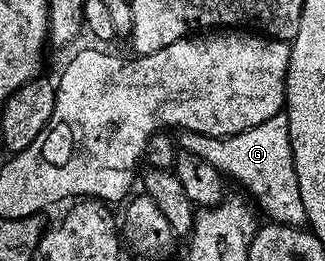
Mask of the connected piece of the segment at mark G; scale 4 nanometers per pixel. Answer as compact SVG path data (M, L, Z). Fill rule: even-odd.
M285 112L276 114L247 131L233 134L230 138L213 138L200 132L184 130L177 135L176 142L183 151L200 156L200 159L214 165L223 175L230 178L232 176L236 181L242 182L243 188L247 190L245 193L253 199L261 213L263 210L267 214L265 217L269 221L285 226L307 225L304 200L300 196L300 184L296 180L296 164Z

